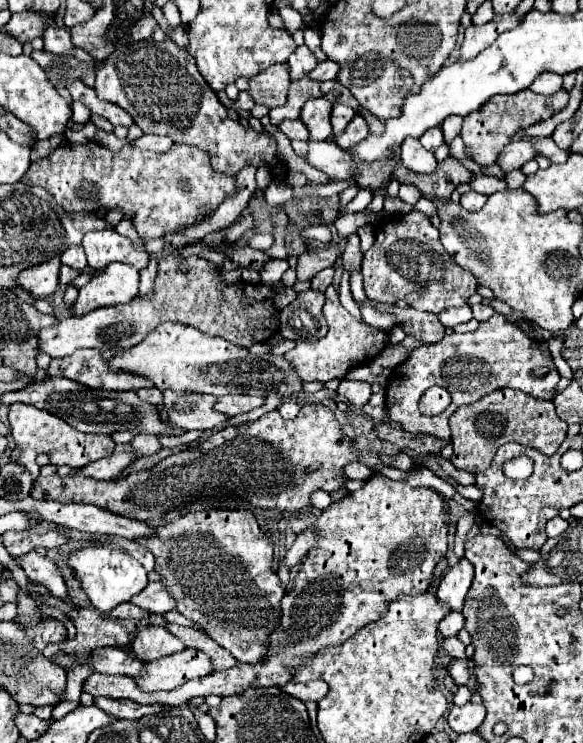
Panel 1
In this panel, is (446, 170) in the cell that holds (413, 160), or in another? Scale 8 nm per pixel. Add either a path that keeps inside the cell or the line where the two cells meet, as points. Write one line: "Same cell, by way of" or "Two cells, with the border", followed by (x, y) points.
Two cells, with the border (400, 148), (400, 162), (402, 163), (402, 166), (405, 167), (406, 170), (412, 171), (414, 174), (433, 174), (435, 172), (438, 162)

